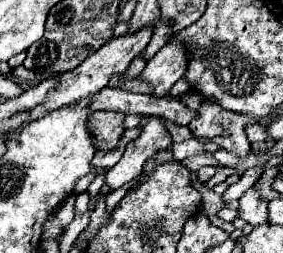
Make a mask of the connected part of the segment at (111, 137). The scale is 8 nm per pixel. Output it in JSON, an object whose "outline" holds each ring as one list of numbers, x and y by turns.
{"outline":[[93,111,89,115,89,133,93,133,93,143,97,149,113,149,123,133,123,113,119,111]]}

